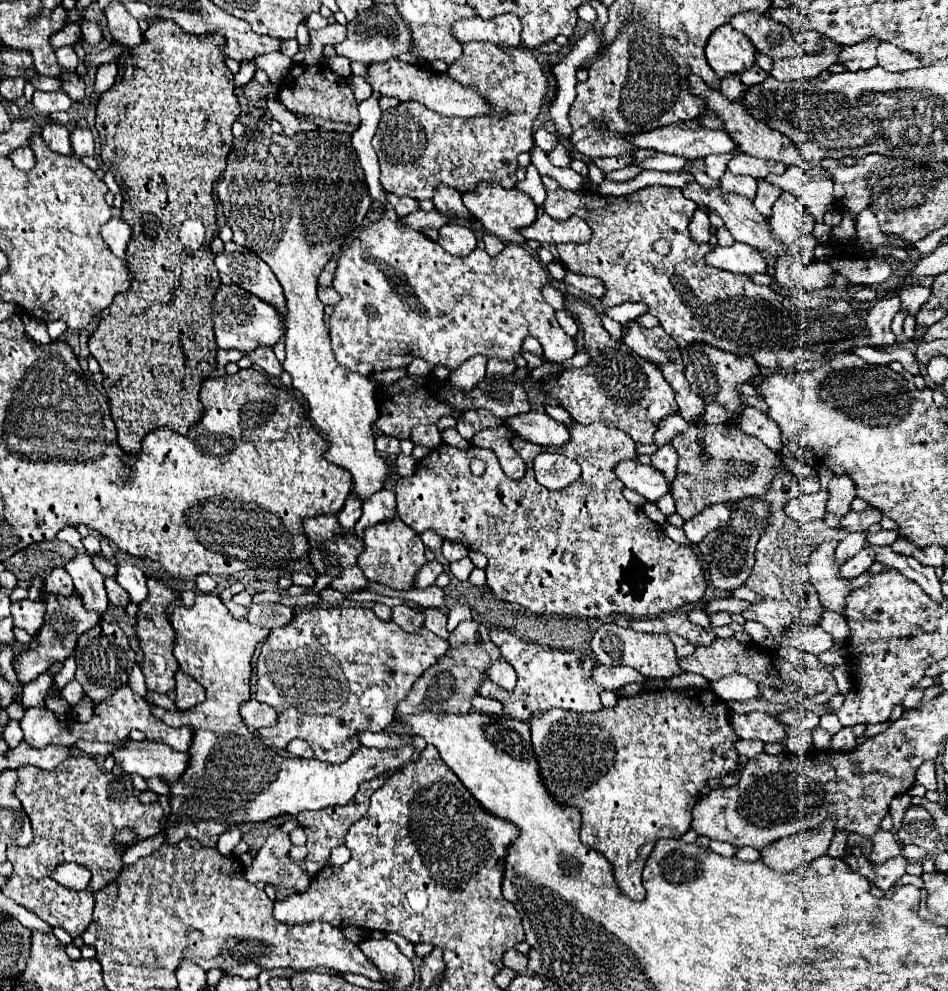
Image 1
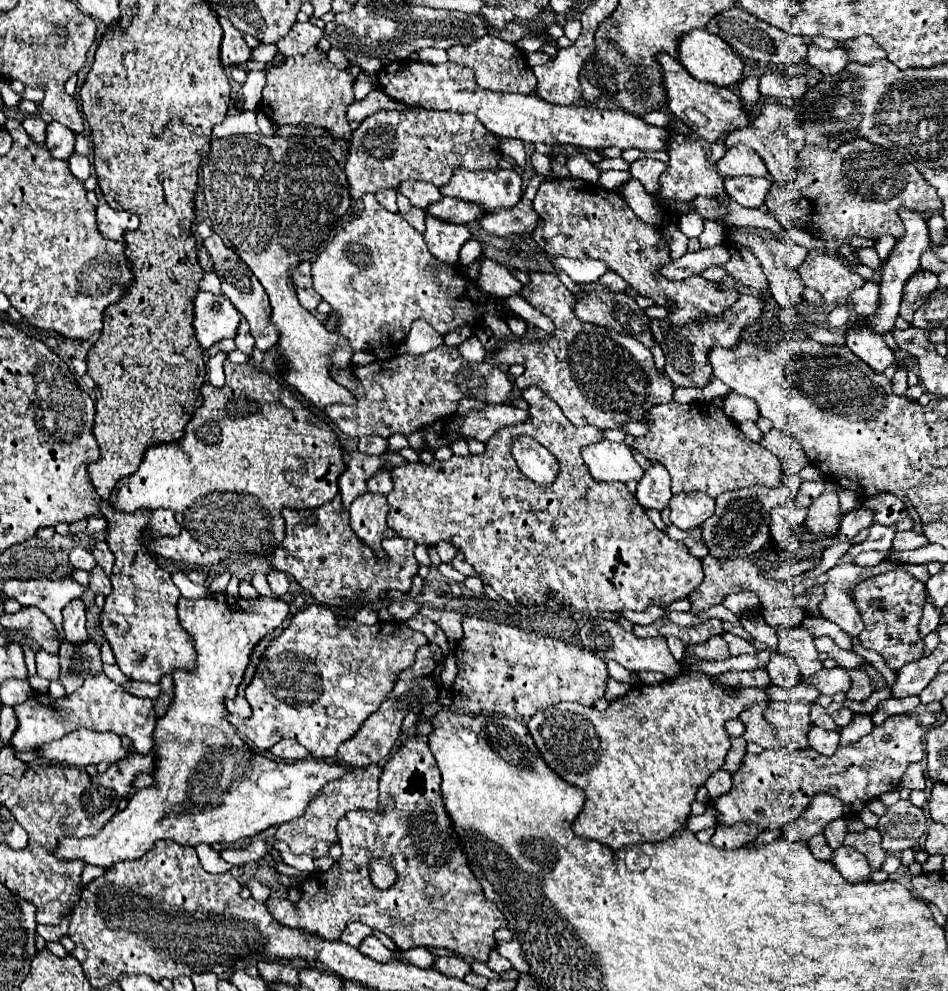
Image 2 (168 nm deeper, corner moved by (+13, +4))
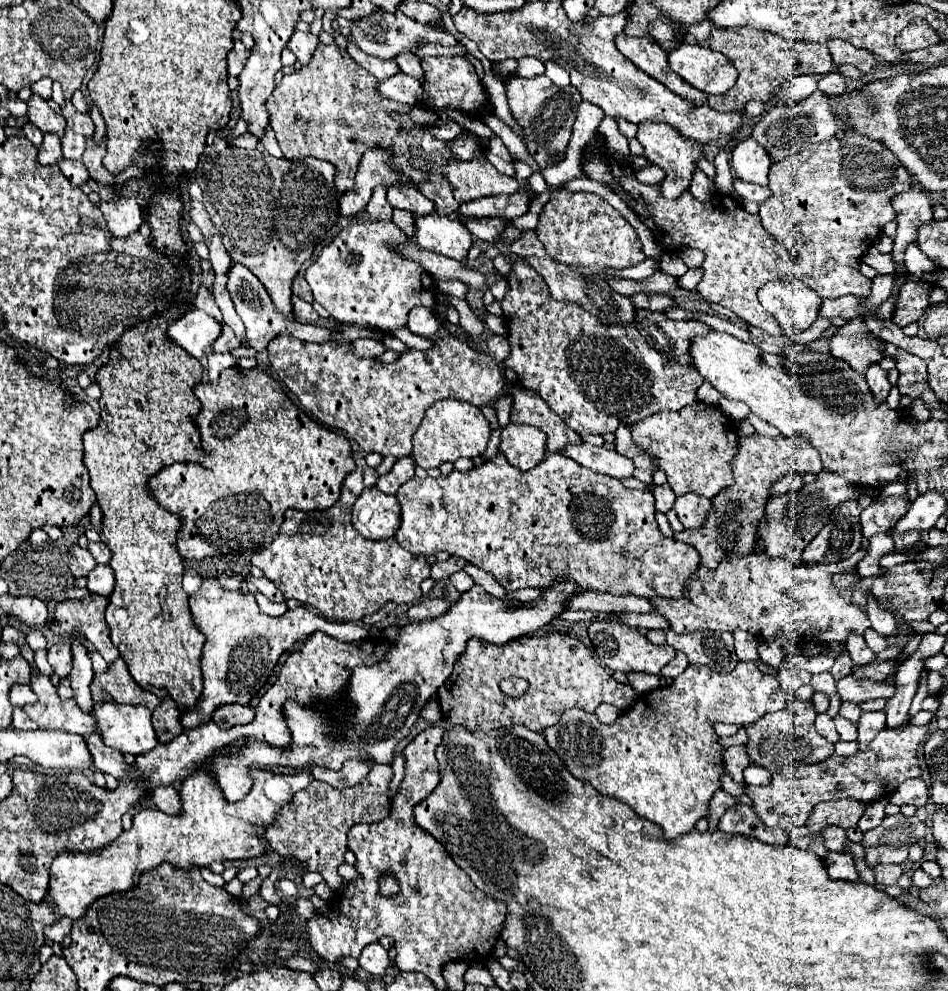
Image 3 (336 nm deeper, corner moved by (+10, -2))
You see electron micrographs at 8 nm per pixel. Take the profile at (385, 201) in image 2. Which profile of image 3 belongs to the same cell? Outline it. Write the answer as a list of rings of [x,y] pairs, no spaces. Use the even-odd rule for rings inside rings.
[[[377,186],[373,190],[373,196],[367,204],[367,212],[375,220],[391,220],[393,208],[387,204],[387,188],[385,186]]]

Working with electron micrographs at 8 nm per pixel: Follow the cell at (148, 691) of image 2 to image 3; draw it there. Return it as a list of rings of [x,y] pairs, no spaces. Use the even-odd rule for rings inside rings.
[[[119,656],[105,672],[95,674],[91,682],[91,698],[95,704],[99,702],[117,702],[117,704],[139,704],[147,706],[149,710],[155,710],[159,706],[159,698],[143,690],[129,674],[125,660]]]

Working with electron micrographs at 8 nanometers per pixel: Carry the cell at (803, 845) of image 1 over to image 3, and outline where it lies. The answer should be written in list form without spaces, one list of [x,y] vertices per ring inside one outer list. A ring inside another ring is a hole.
[[[833,800],[833,802],[821,802],[813,808],[807,826],[811,828],[811,834],[821,834],[825,826],[837,824],[841,828],[857,826],[865,812],[867,804],[853,802],[853,800]]]

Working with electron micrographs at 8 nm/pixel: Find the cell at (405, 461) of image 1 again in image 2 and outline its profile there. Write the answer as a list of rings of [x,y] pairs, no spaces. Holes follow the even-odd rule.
[[[352,452],[350,462],[344,470],[344,474],[338,480],[338,490],[342,498],[342,506],[348,510],[354,498],[366,492],[366,480],[382,470],[392,470],[396,466],[408,464],[406,458],[402,458],[398,452],[386,452],[382,456],[370,456],[364,452]]]

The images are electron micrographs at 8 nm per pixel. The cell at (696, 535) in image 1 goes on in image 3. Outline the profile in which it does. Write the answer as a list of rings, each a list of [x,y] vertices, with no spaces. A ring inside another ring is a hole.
[[[693,492],[679,496],[675,502],[675,512],[685,528],[703,526],[709,510],[711,510],[711,500]]]

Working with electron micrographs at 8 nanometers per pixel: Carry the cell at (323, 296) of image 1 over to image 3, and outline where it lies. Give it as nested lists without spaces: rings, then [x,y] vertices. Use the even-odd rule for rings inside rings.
[[[293,296],[291,304],[293,304],[293,316],[295,316],[299,322],[317,324],[319,314],[313,310],[313,306],[311,306],[311,304],[307,304],[307,302],[305,302],[305,300],[301,300],[299,296]]]

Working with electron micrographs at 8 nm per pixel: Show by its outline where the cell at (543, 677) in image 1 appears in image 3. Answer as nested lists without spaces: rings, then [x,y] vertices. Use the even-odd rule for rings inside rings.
[[[549,630],[521,636],[505,646],[493,646],[471,638],[467,650],[455,662],[455,670],[445,688],[447,692],[441,692],[441,688],[437,692],[445,722],[483,732],[519,724],[543,734],[543,730],[559,722],[561,714],[569,708],[595,712],[599,704],[607,702],[619,710],[627,710],[637,698],[637,692],[631,686],[619,684],[595,662],[589,648],[579,638]],[[513,676],[521,676],[529,682],[529,690],[521,698],[509,698],[499,690],[499,682]]]

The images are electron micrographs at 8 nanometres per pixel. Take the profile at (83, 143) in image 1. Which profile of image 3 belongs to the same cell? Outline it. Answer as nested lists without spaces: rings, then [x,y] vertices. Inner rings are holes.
[[[45,134],[43,144],[39,146],[39,152],[37,152],[39,164],[43,164],[43,166],[57,164],[59,158],[61,158],[61,138],[55,134]]]

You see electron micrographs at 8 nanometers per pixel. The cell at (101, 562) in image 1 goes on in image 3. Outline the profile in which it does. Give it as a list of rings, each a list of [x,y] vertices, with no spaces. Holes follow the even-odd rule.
[[[73,546],[73,550],[71,550],[71,560],[69,560],[69,568],[71,568],[71,572],[73,572],[75,578],[87,576],[95,566],[97,566],[97,562],[91,558],[91,554],[89,554],[87,548]]]

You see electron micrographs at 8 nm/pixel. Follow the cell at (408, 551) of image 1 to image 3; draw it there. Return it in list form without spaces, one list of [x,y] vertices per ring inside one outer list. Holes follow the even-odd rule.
[[[367,488],[353,506],[353,526],[371,540],[391,538],[401,522],[401,506],[397,496],[383,494],[379,488]]]

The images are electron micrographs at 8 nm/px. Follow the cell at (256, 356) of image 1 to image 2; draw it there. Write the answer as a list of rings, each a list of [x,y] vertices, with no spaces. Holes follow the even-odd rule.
[[[242,322],[240,328],[238,328],[238,334],[236,334],[236,348],[242,350],[242,352],[252,360],[254,340],[252,340],[252,334],[250,334],[250,328],[248,328],[248,322]]]

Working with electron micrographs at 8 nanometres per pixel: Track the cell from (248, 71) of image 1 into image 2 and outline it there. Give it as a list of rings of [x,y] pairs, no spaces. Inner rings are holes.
[[[263,44],[258,48],[252,49],[250,59],[262,63],[271,62],[277,53],[278,49],[275,44]]]

